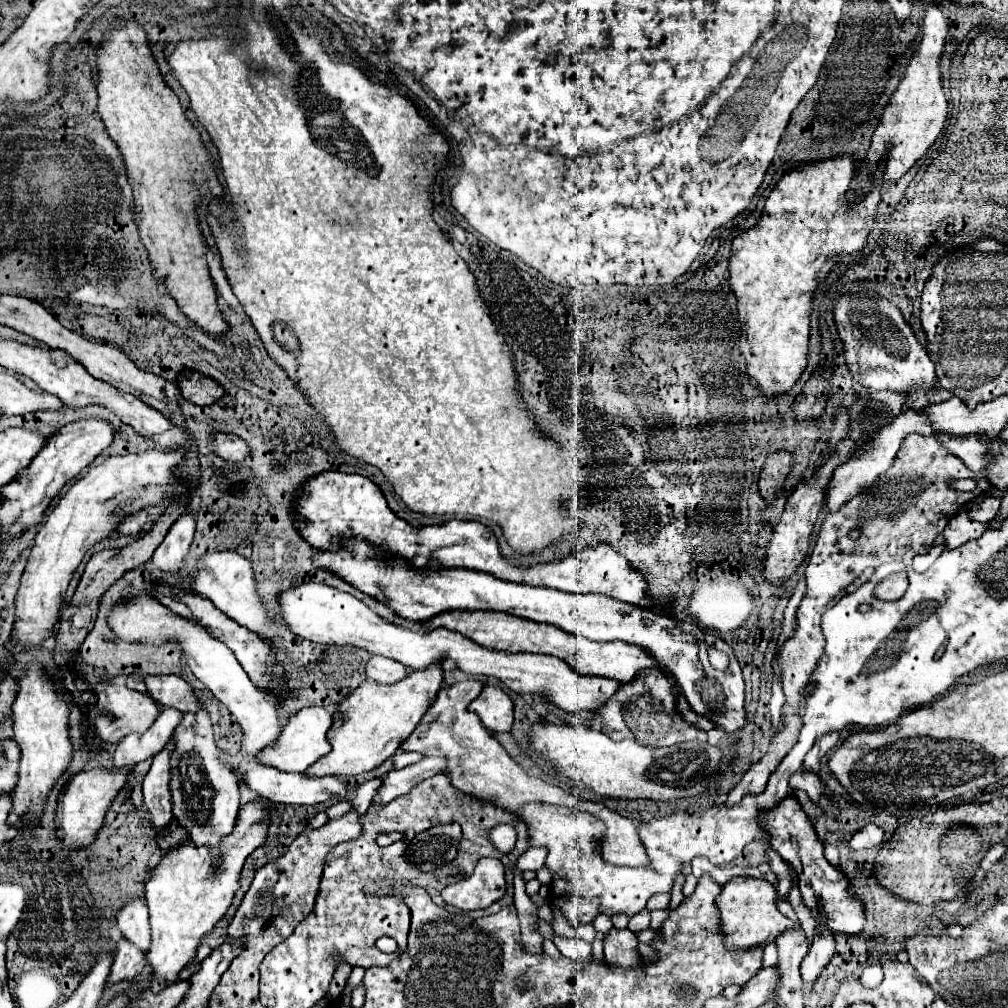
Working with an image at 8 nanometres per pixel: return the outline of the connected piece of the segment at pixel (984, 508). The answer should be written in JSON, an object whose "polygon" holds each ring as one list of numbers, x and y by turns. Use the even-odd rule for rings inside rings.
{"polygon":[[990,497,990,499,984,499,982,505,978,509,974,509,974,521,990,523,1000,509,1000,502,1001,498]]}

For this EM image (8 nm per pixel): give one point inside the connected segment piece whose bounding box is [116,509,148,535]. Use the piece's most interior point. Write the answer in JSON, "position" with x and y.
{"position":[133,525]}

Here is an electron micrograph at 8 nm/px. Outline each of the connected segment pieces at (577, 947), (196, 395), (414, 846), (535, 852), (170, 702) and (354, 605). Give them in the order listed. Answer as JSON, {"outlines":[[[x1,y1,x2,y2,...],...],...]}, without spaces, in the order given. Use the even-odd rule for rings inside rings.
{"outlines":[[[556,935,554,945,560,949,560,953,564,957,570,957,572,961,588,961,588,957,592,957,592,945,578,939,578,937,566,939,566,937]],[[182,369,176,377,180,395,196,405,212,405,224,395,224,389,210,377,204,377,198,371]],[[458,823,432,827,426,833,414,837,414,841,408,845,406,859,424,871,430,871,438,865,446,865,454,861,460,837,462,831]],[[534,847,534,849,528,849,526,853,522,853,522,857,518,857,516,867,520,871,538,871,544,865,544,859,546,859,546,849]],[[158,675,146,677,148,693,164,707,174,707,180,713,194,713,200,699,194,695,194,687,178,675]],[[304,583,300,587,292,587,278,595,278,603,280,603,280,619,294,635,302,639,310,639,314,643,326,643,326,645,358,647,372,655,394,659,410,671,426,669,432,663,452,659,456,667,462,669,464,673,496,677,514,693,530,693,530,695,544,693,556,707,572,713,594,711,602,707,622,685,620,681,614,681,610,677,580,675,574,669,570,669,570,665,550,655,490,651,474,641,468,641,460,633,454,633,448,629,414,633,414,631,396,627,380,619,372,609,368,609,362,601,358,601,350,593,342,593,324,583]]]}

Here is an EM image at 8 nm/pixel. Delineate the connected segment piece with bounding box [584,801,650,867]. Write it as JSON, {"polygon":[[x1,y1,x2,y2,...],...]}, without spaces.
{"polygon":[[592,801,584,803,584,809,588,813,598,815,606,823,606,839,602,841,602,853,604,861,612,865,648,865,650,859,640,843,636,823,622,817,620,813,608,809,606,805,594,805]]}

